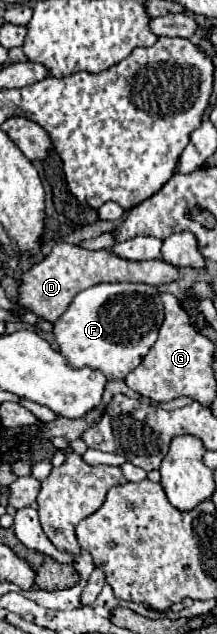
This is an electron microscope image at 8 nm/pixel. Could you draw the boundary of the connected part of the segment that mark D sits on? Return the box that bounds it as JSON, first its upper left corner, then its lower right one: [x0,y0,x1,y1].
[18,243,182,323]

